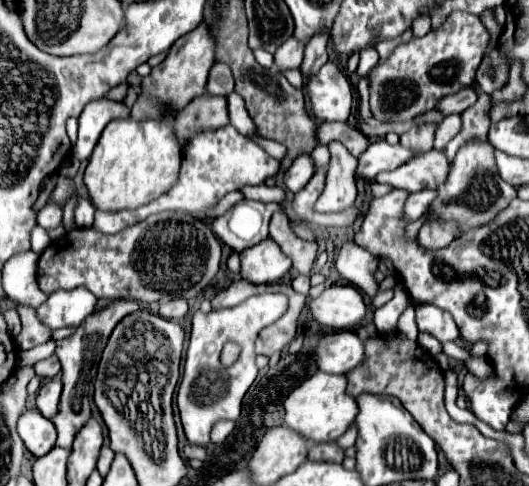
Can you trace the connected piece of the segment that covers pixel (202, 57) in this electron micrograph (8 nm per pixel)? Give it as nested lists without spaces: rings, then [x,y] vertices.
[[[200,23],[194,31],[182,35],[170,47],[166,59],[156,69],[152,69],[148,77],[142,79],[142,93],[134,103],[130,115],[134,119],[158,119],[162,117],[162,107],[184,109],[194,97],[206,91],[206,79],[210,67],[214,65],[214,55],[216,55],[216,39],[210,27],[206,27],[206,23]]]

